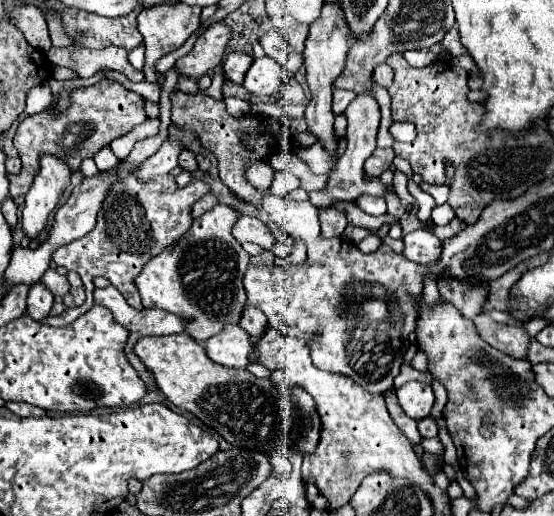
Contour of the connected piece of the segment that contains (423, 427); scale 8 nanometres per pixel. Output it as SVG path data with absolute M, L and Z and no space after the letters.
M427 417L427 419L421 419L419 421L419 433L423 437L437 437L437 423L433 417Z

